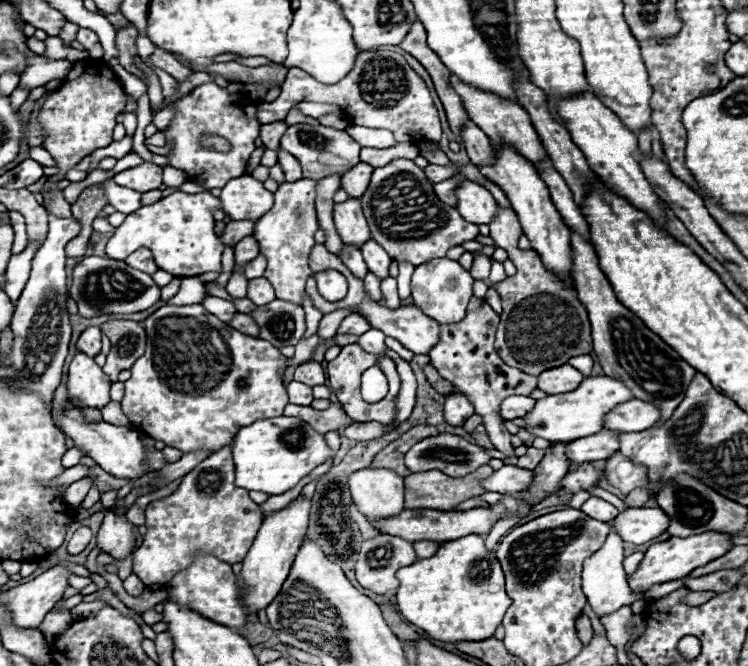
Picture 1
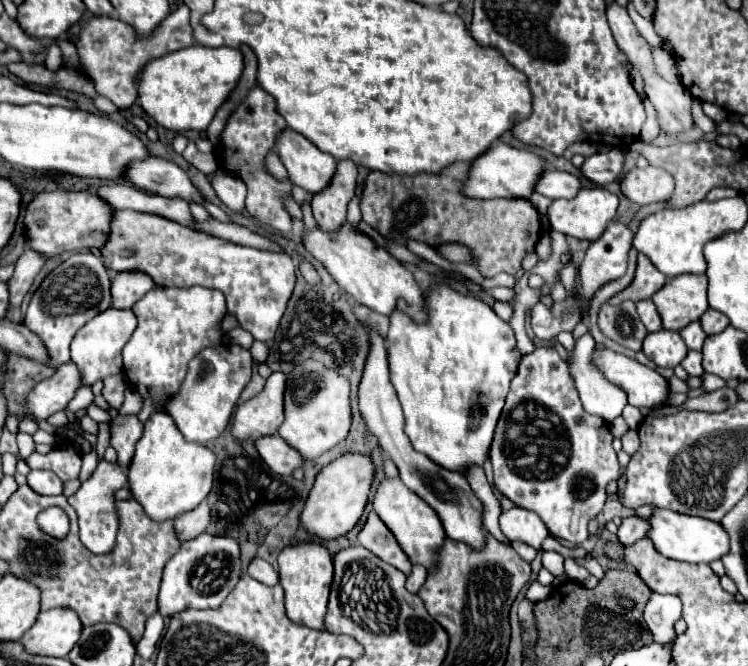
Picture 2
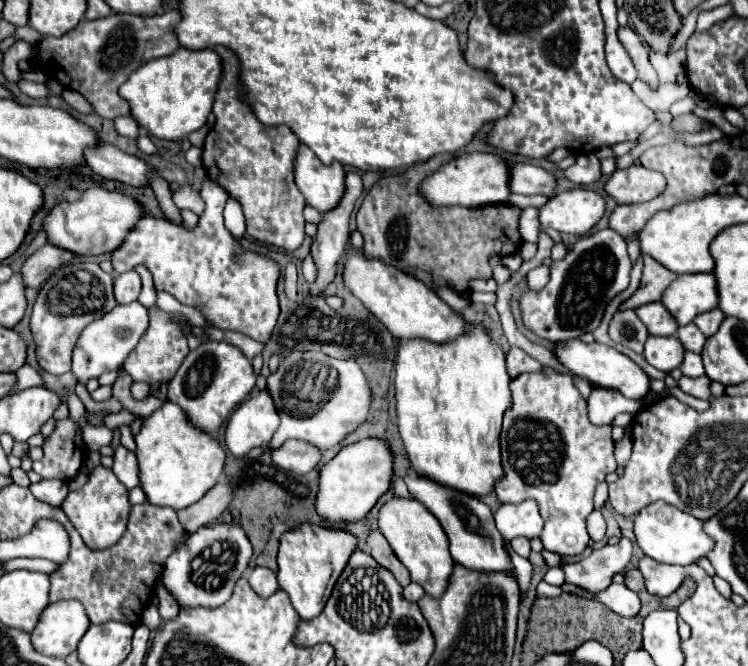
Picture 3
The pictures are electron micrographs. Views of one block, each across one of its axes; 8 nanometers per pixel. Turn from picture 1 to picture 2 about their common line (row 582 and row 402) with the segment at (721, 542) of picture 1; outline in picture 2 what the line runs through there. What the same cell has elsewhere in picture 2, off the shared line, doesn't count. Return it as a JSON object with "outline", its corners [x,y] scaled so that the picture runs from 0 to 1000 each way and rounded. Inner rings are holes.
{"outline":[[[797,523],[791,544],[818,577],[840,592],[840,607],[845,610],[861,610],[872,616],[896,592],[893,574],[880,559],[850,541],[842,541],[834,532],[813,523]]]}

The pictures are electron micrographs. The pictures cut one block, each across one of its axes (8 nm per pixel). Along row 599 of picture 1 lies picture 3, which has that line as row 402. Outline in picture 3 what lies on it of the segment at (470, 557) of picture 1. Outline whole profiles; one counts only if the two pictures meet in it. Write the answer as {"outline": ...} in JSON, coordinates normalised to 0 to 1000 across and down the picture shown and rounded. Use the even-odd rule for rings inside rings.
{"outline":[[[626,483],[623,495],[596,517],[535,508],[527,559],[532,643],[551,703],[564,715],[618,739],[628,739],[634,745],[652,742],[660,733],[660,724],[671,715],[668,640],[671,622],[682,610],[684,574],[676,556],[676,532],[671,520],[655,508],[655,495],[644,483]]]}

